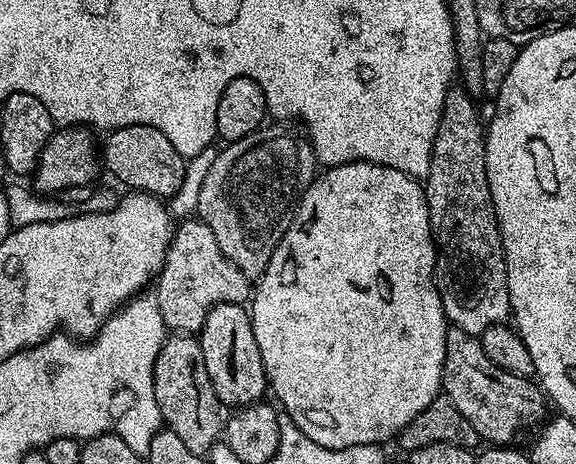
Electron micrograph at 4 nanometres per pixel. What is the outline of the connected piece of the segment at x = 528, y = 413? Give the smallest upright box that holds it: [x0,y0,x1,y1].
[441,326,548,446]

